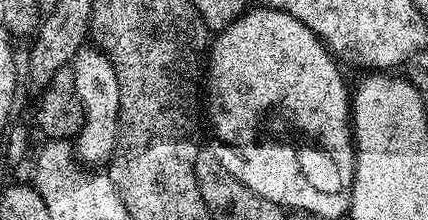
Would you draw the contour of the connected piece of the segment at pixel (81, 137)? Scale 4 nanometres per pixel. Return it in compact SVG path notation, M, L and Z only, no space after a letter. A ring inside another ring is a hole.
M83 48L78 51L72 63L74 79L76 80L76 96L82 105L84 112L84 120L82 127L79 128L76 141L73 143L73 153L76 155L79 163L85 164L87 167L98 168L101 164L109 163L111 154L114 153L114 145L118 142L118 113L120 112L120 84L116 80L116 72L114 65L110 59L97 48Z

